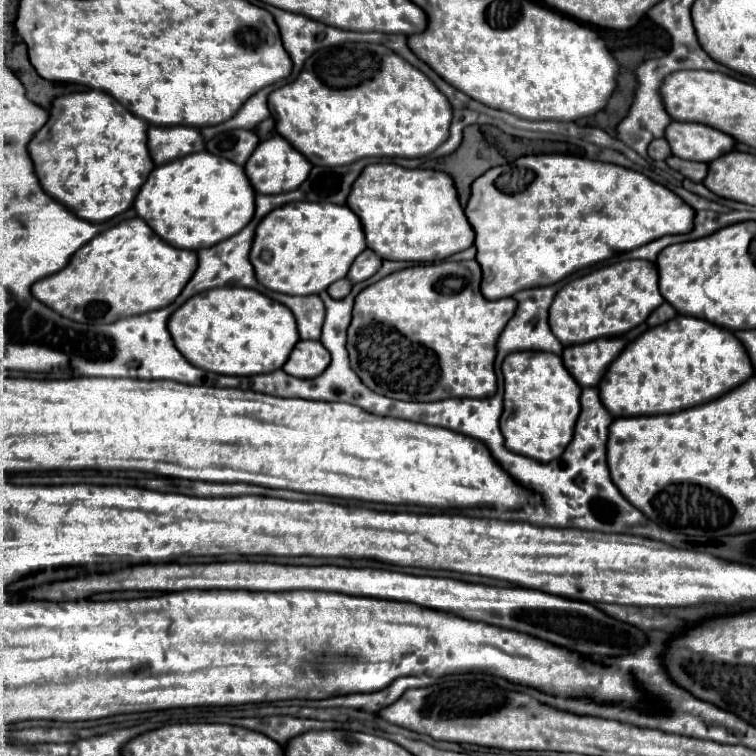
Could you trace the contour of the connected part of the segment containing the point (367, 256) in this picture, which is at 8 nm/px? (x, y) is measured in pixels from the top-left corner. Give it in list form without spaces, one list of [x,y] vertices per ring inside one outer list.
[[[365,249],[365,251],[355,259],[355,263],[351,265],[351,269],[349,269],[349,273],[347,273],[347,279],[349,279],[351,283],[361,283],[361,281],[373,277],[373,275],[379,271],[381,263],[383,263],[383,261],[381,261],[371,249]]]

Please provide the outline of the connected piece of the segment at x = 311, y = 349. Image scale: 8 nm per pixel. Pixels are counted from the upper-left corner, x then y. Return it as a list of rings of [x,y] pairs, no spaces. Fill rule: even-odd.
[[[299,341],[289,357],[289,361],[283,365],[283,371],[293,377],[313,379],[321,375],[331,363],[329,351],[321,345],[321,341]]]

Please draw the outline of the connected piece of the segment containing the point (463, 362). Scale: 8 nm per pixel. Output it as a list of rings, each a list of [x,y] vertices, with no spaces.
[[[443,261],[443,263],[413,265],[407,269],[401,269],[397,273],[383,277],[381,281],[373,283],[373,285],[365,287],[355,299],[353,321],[351,321],[349,331],[347,331],[347,335],[349,335],[347,337],[347,351],[349,351],[353,371],[375,393],[381,393],[381,395],[387,395],[393,399],[401,399],[401,401],[439,401],[439,399],[447,399],[447,397],[491,397],[491,395],[495,395],[495,391],[497,391],[497,379],[495,379],[495,371],[493,371],[493,363],[495,363],[495,355],[497,355],[495,345],[497,345],[499,333],[505,329],[507,321],[515,315],[517,301],[513,297],[489,301],[481,295],[479,283],[481,283],[481,267],[477,261],[459,261],[459,263]]]

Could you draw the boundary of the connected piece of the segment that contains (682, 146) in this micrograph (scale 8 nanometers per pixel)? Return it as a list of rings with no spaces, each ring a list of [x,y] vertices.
[[[671,121],[669,127],[665,129],[665,137],[671,145],[673,155],[689,161],[711,163],[713,159],[735,149],[733,137],[701,123]]]

